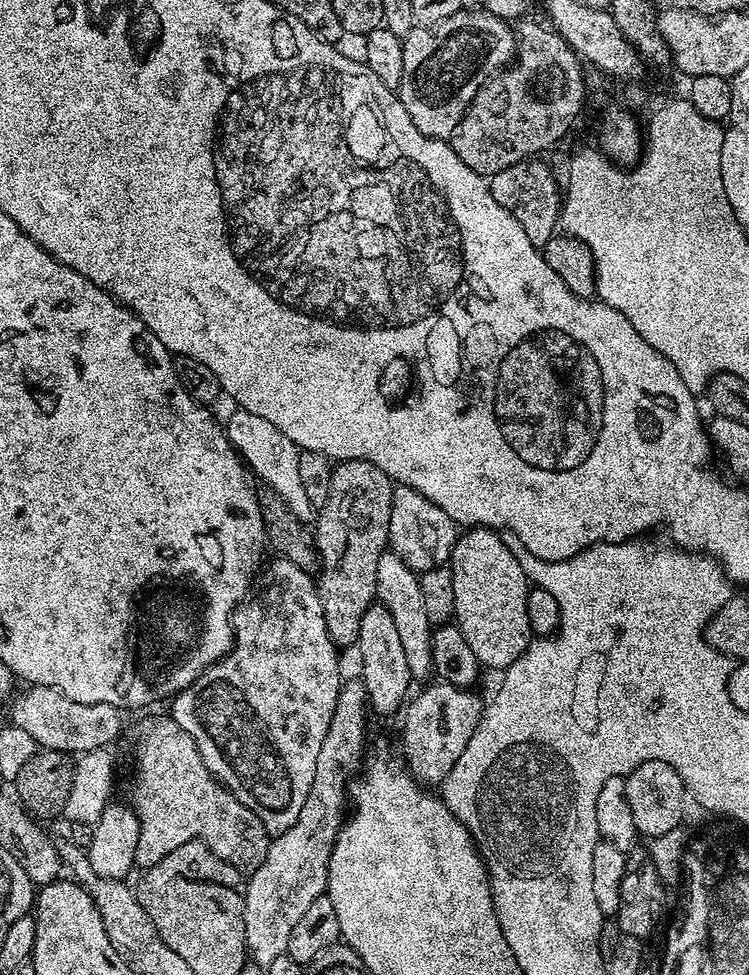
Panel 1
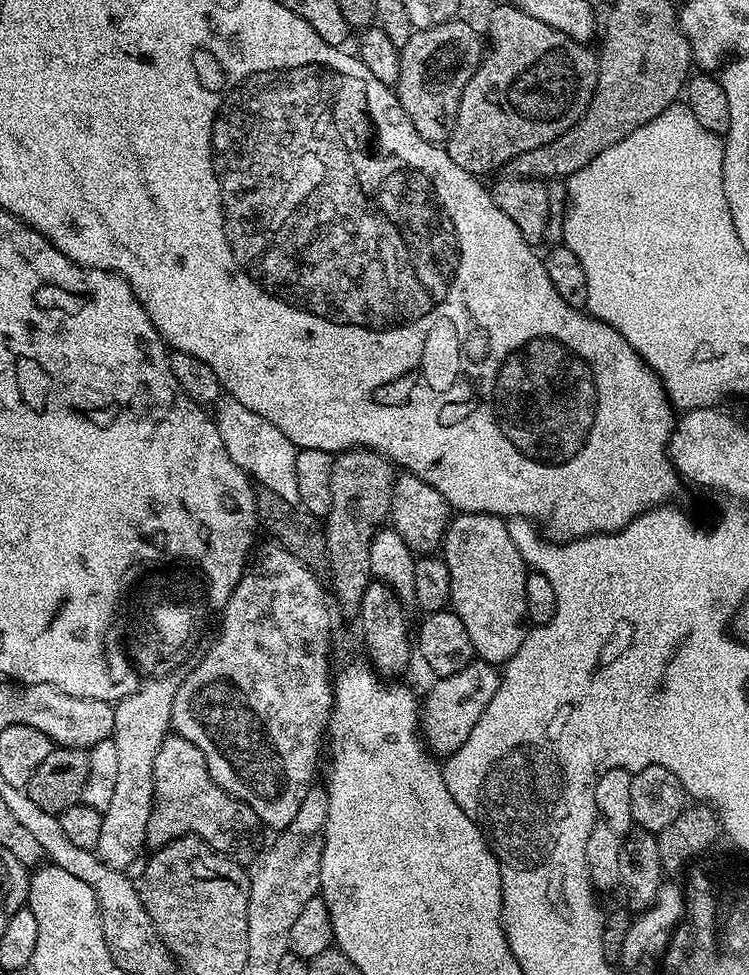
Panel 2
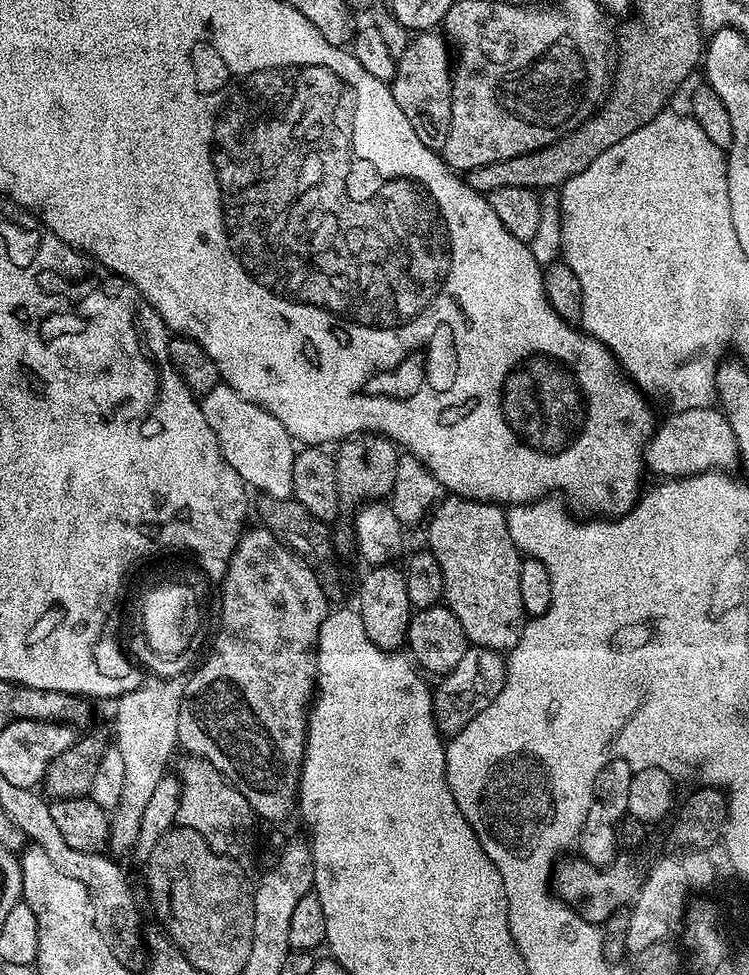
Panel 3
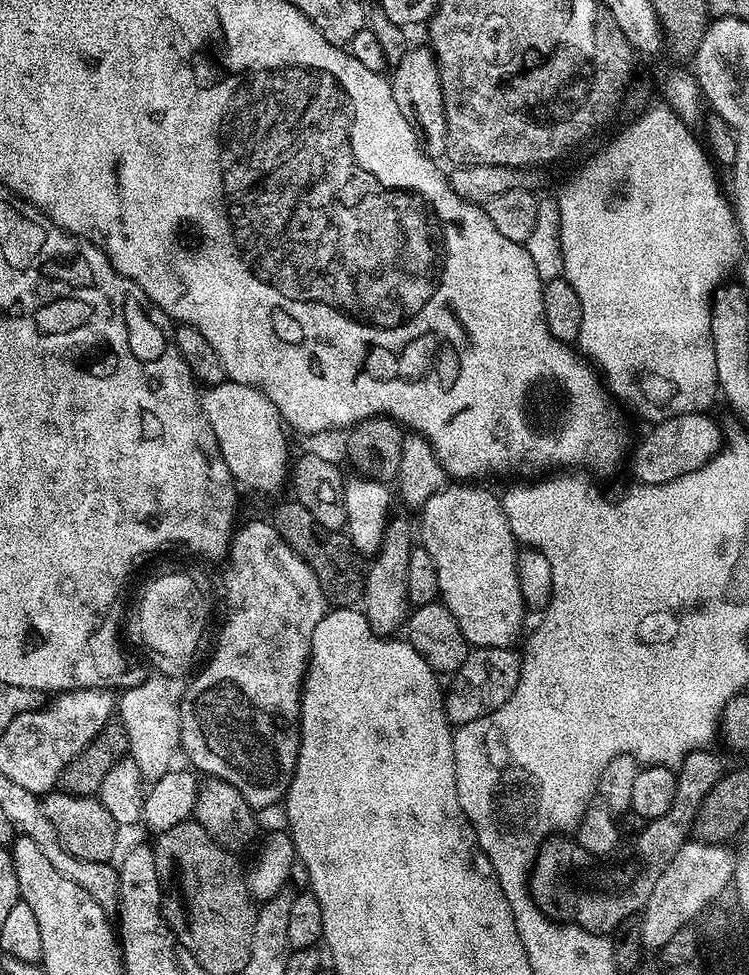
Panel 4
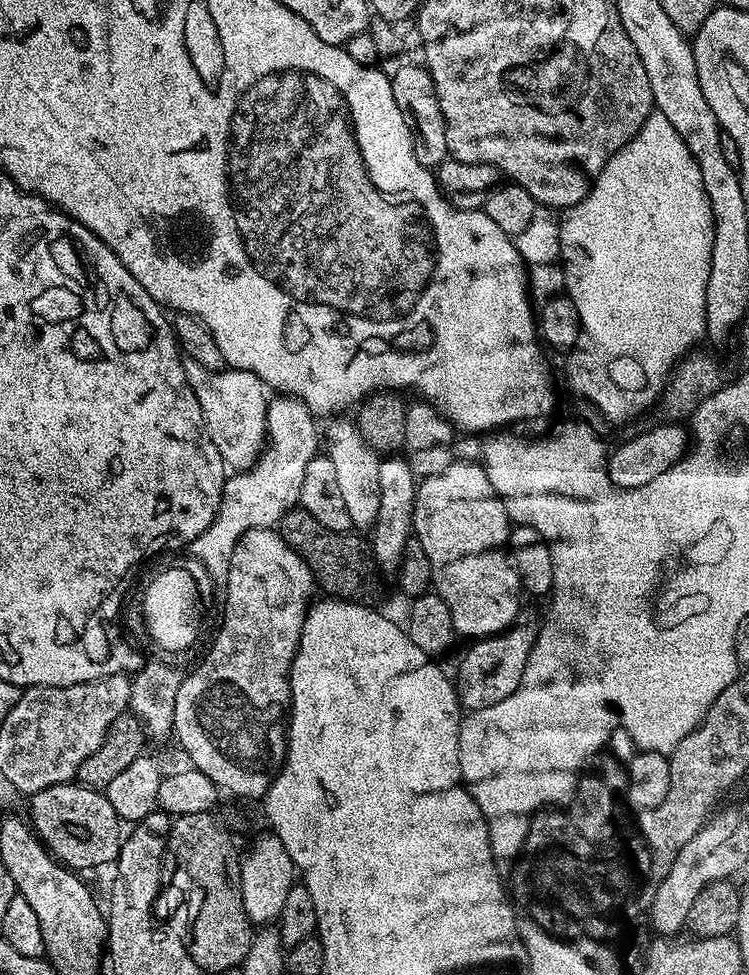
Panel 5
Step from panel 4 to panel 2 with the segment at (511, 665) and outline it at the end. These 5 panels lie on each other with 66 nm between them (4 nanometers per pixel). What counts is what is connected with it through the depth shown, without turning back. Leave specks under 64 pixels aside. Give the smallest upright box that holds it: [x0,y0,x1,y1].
[420,658,501,758]

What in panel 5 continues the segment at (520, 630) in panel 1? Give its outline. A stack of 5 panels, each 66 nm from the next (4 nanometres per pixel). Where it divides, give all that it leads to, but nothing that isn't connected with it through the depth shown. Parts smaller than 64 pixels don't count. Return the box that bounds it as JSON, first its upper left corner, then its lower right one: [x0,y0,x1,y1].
[412,458,522,637]

